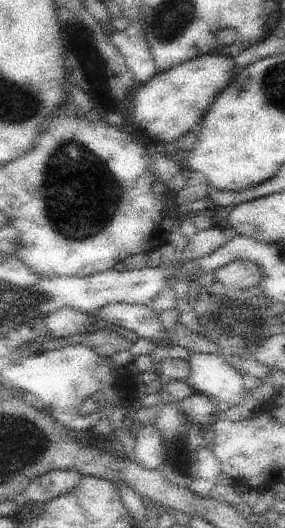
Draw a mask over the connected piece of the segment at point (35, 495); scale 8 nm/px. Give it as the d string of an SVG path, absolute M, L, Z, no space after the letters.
M56 469L37 476L20 497L27 503L47 503L68 491L71 491L81 480L82 475L75 470Z

